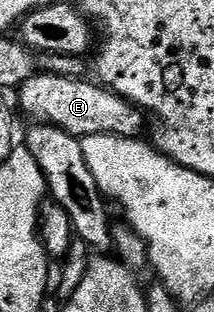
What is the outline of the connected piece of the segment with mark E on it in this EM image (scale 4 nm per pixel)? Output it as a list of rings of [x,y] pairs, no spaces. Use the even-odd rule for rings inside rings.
[[[38,72],[21,84],[19,89],[21,108],[38,125],[50,124],[51,127],[78,138],[95,134],[111,134],[132,140],[138,139],[142,135],[141,131],[144,128],[146,131],[147,128],[146,113],[130,100],[125,100],[112,88],[90,80]]]

